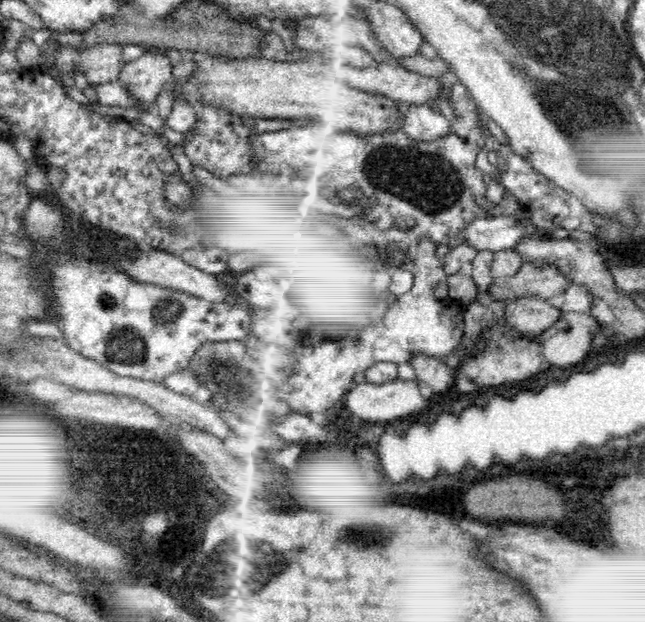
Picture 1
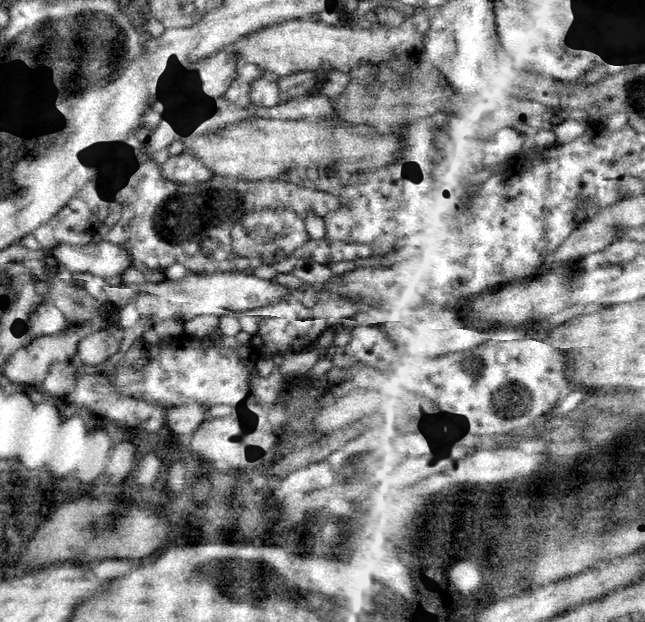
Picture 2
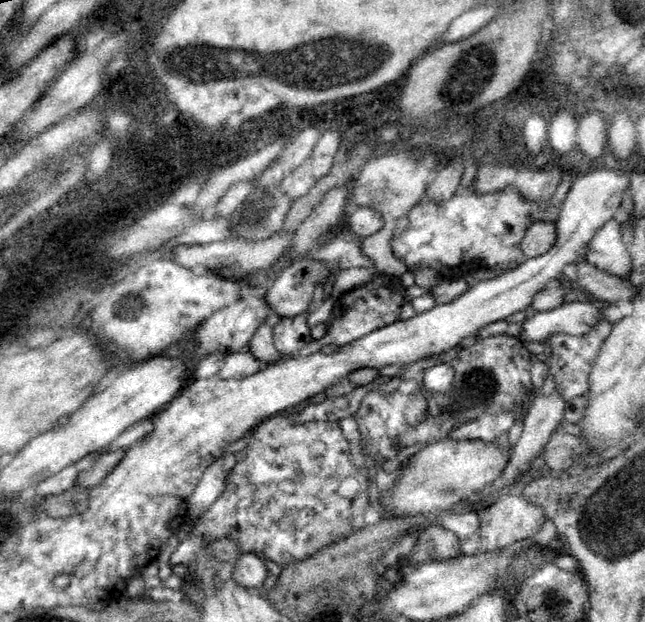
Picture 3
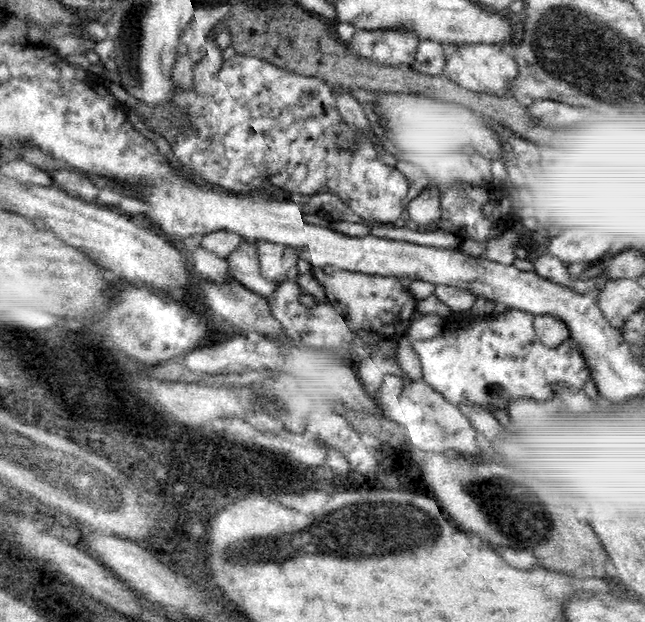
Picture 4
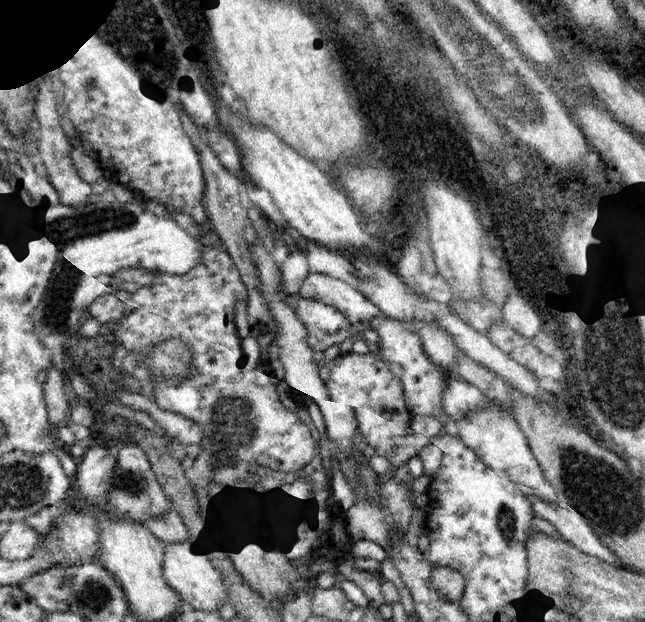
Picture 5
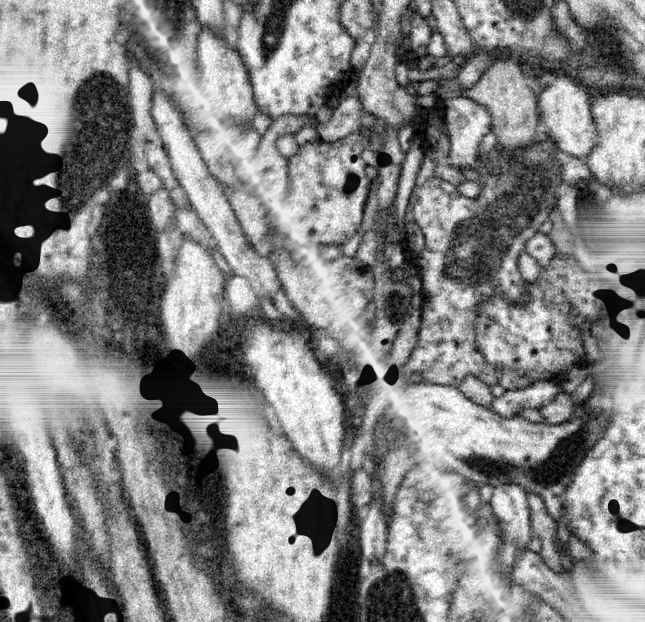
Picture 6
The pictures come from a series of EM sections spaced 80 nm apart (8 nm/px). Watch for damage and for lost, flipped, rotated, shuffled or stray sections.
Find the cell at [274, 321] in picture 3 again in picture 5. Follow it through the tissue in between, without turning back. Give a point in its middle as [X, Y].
[358, 310]

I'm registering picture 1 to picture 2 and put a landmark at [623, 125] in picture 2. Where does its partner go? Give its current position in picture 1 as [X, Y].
[5, 66]

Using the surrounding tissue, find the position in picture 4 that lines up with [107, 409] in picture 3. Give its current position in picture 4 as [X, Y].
[79, 231]

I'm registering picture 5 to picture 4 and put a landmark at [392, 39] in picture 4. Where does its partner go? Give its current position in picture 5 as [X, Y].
[138, 484]

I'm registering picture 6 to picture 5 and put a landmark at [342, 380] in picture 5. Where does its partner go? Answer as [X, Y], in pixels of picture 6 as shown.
[342, 226]

